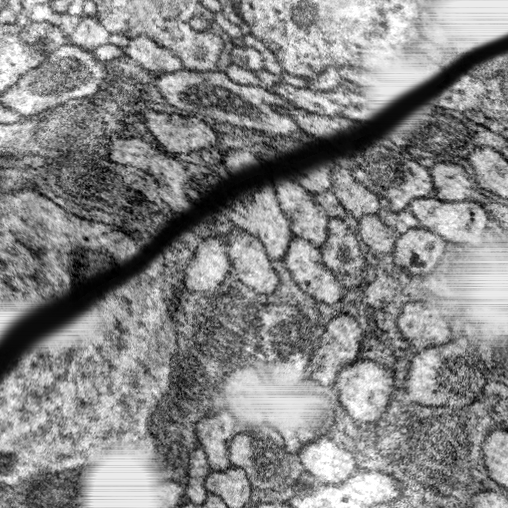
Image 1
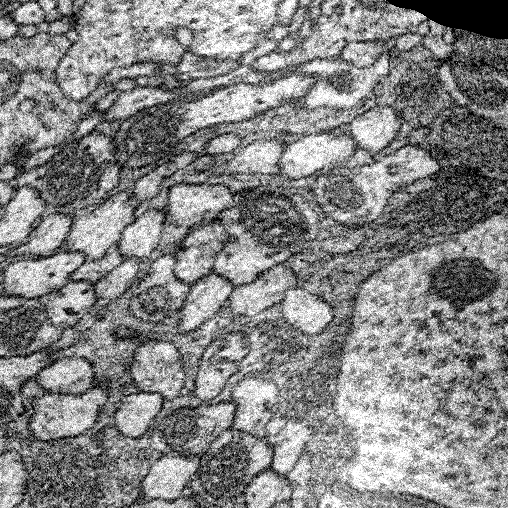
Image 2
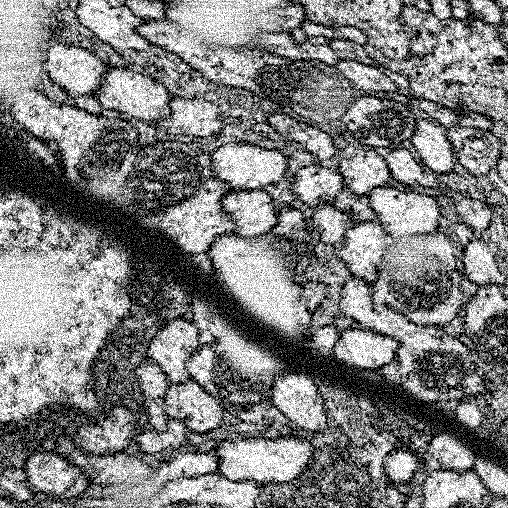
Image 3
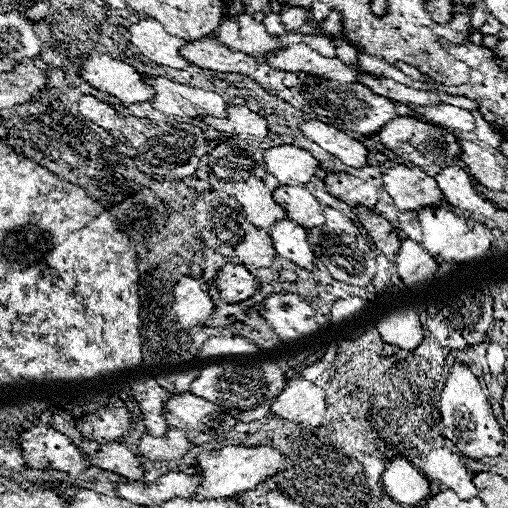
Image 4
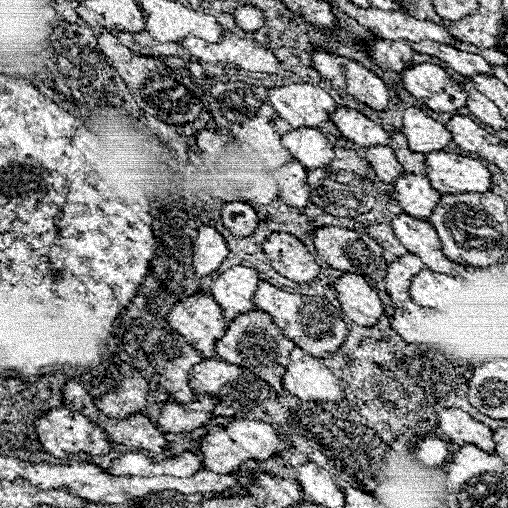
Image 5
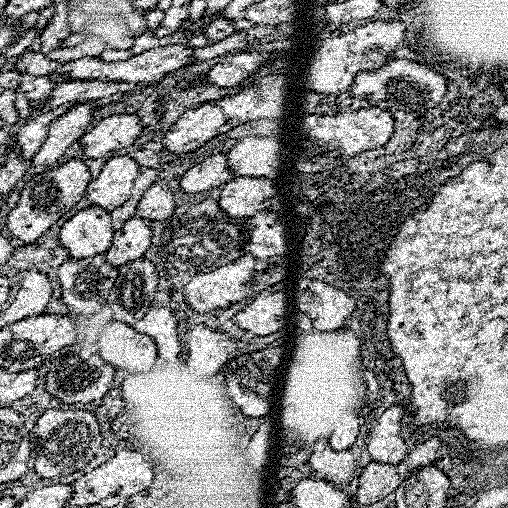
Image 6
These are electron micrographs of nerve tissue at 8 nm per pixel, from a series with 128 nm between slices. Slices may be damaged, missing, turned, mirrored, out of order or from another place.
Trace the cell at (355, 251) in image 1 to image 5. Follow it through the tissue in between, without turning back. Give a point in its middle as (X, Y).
(342, 188)

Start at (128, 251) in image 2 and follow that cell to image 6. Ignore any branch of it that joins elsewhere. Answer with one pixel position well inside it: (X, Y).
(212, 173)

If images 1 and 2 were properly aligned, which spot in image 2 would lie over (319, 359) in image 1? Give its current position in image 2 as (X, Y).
(172, 385)

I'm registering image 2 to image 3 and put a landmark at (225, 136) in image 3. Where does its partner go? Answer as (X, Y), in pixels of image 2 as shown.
(235, 173)

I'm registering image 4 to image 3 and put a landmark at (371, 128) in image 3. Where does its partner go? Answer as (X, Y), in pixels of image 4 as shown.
(423, 148)

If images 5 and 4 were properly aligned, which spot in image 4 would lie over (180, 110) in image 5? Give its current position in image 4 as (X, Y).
(173, 170)

